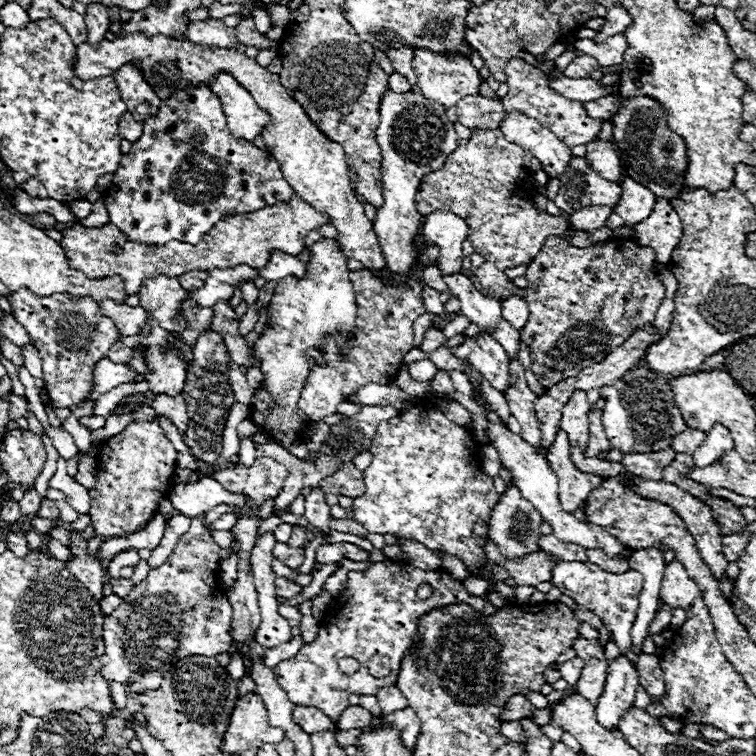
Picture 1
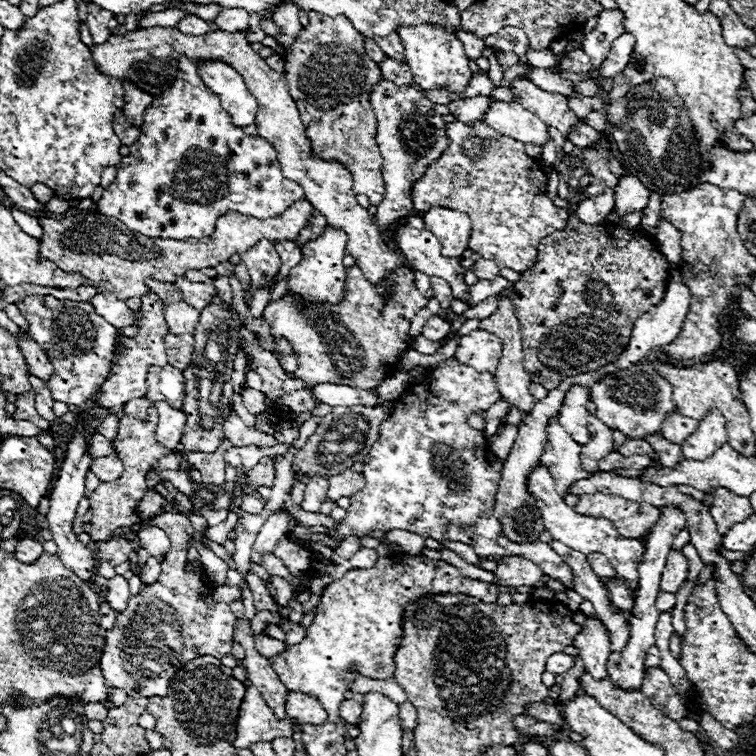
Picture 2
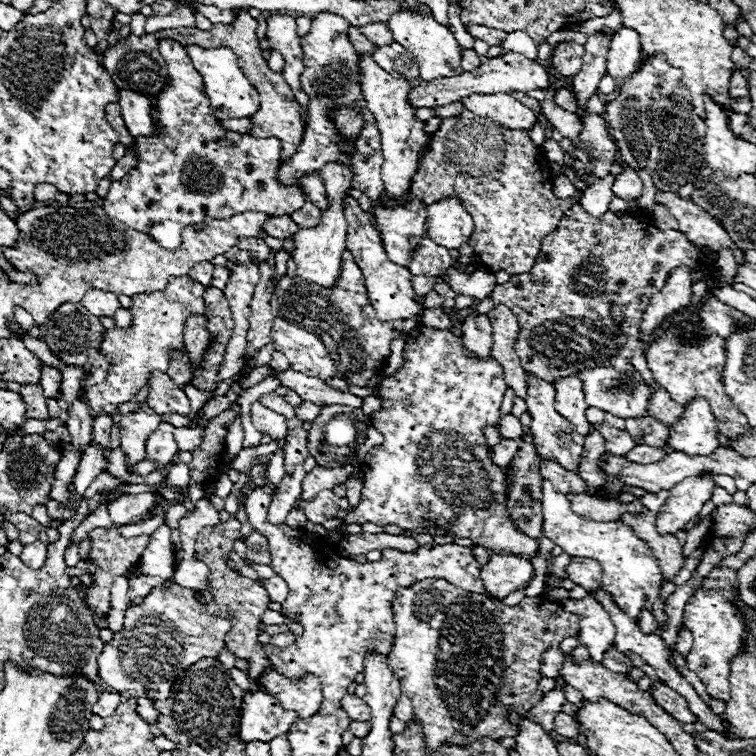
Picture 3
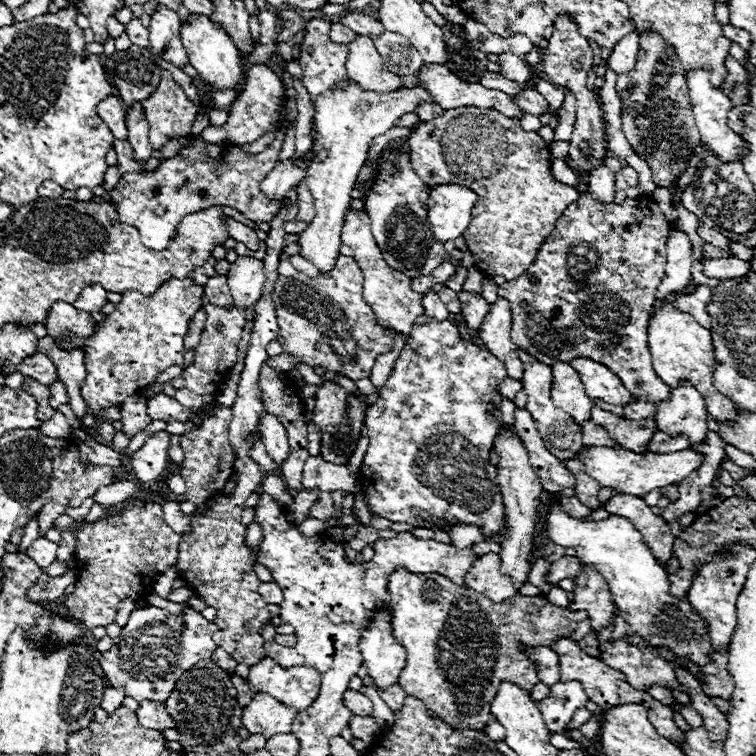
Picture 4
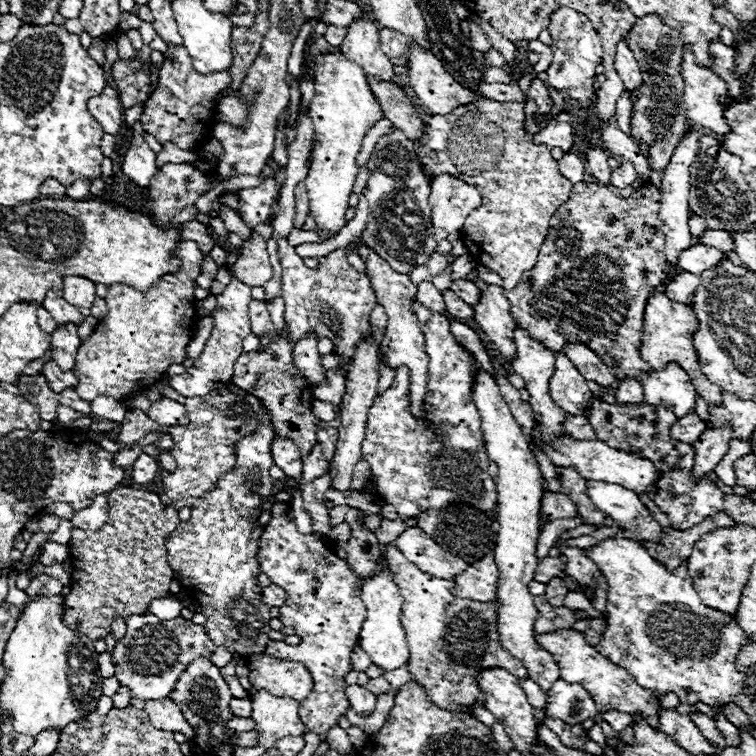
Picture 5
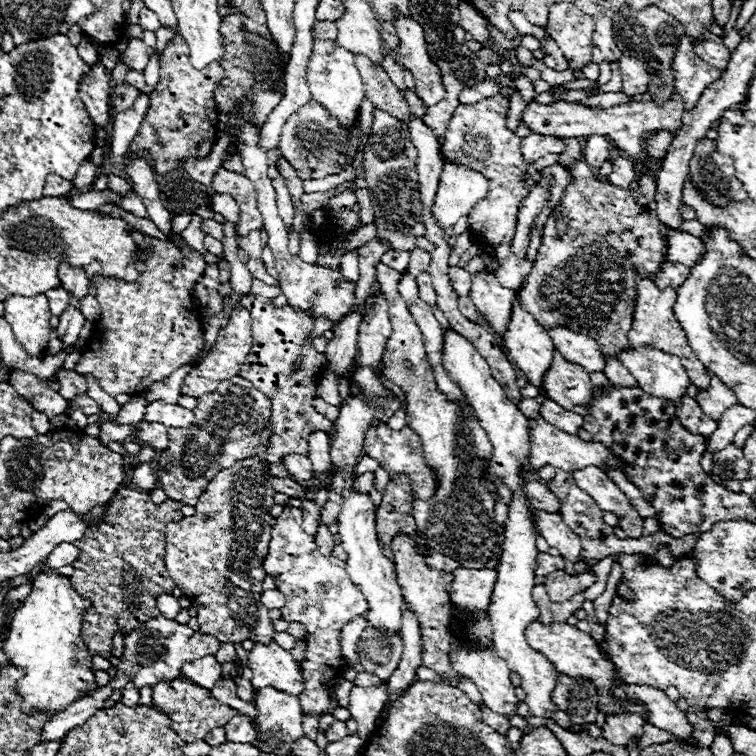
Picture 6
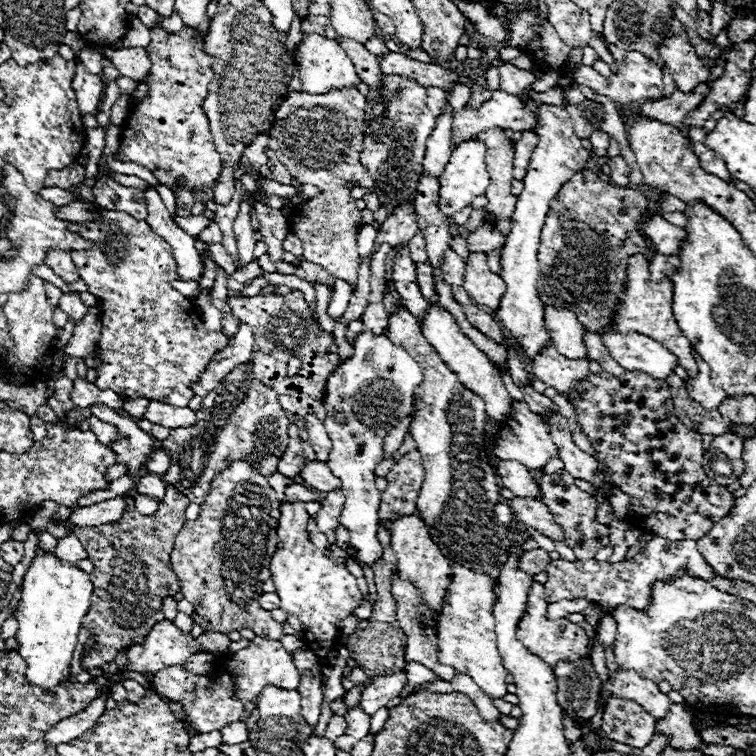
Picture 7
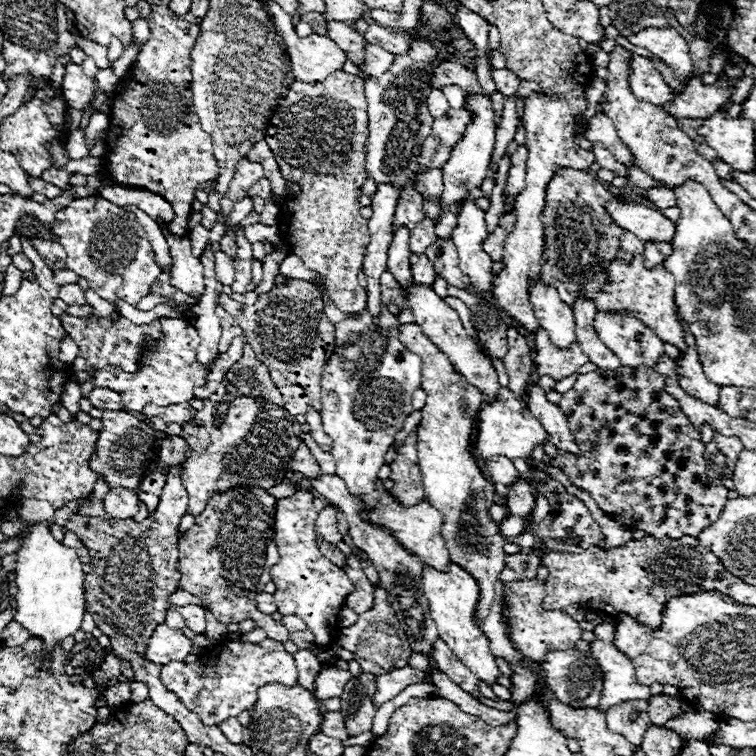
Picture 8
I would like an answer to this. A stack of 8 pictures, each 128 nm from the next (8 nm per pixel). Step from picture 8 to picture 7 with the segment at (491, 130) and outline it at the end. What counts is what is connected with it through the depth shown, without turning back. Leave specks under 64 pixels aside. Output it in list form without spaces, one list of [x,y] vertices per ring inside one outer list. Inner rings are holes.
[[[478,138],[466,140],[460,146],[456,146],[452,150],[452,156],[440,176],[440,200],[438,206],[446,216],[456,214],[458,210],[462,210],[468,202],[472,202],[476,196],[484,194],[488,184],[490,184],[490,176],[486,172],[486,144],[480,142]]]

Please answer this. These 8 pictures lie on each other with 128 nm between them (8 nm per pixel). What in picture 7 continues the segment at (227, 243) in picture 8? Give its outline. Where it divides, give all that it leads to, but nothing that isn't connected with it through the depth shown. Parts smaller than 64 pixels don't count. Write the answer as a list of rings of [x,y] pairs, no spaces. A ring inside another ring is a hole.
[[[210,244],[210,246],[208,246],[208,252],[210,252],[212,260],[214,260],[222,270],[226,270],[226,274],[228,274],[228,276],[236,272],[234,260],[232,260],[232,256],[222,248],[222,244]]]

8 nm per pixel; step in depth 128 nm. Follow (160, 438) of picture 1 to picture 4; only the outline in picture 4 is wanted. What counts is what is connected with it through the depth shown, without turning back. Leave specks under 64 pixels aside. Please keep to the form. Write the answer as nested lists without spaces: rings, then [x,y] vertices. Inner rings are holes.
[[[138,394],[128,398],[120,406],[120,412],[122,412],[122,424],[124,424],[122,432],[126,432],[130,438],[152,422],[152,418],[148,418],[148,414],[146,414],[146,398],[138,396]]]

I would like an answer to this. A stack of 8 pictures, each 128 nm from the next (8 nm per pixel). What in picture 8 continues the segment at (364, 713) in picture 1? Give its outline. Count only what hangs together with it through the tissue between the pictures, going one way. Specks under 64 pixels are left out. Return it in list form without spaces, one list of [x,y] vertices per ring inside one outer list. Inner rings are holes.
[[[404,666],[404,668],[396,668],[396,670],[388,672],[388,674],[378,676],[378,680],[376,680],[376,688],[378,690],[372,696],[374,706],[382,706],[384,702],[392,700],[398,692],[402,692],[406,686],[416,684],[420,680],[433,682],[432,674],[429,671],[414,670],[412,666]]]

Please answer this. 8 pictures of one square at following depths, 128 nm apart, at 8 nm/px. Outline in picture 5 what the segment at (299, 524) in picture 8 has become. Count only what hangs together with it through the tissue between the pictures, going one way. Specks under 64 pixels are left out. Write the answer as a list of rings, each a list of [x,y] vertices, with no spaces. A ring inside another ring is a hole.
[[[278,502],[272,506],[272,520],[266,524],[262,538],[260,538],[258,562],[260,562],[260,570],[272,580],[272,584],[286,590],[286,602],[280,608],[278,618],[284,622],[284,626],[292,626],[296,630],[296,634],[302,638],[300,646],[269,640],[265,653],[276,656],[276,658],[282,658],[282,660],[300,662],[308,668],[308,672],[314,678],[314,688],[312,688],[312,694],[308,694],[308,698],[304,702],[300,702],[298,714],[300,714],[300,720],[306,726],[306,730],[316,732],[320,736],[320,740],[324,740],[326,738],[324,732],[328,732],[338,722],[338,718],[342,714],[346,714],[346,710],[350,708],[348,698],[344,694],[344,690],[346,690],[344,678],[352,670],[350,654],[352,654],[354,646],[358,644],[360,628],[362,628],[362,622],[366,618],[366,606],[360,600],[360,588],[358,588],[360,580],[348,570],[348,566],[342,558],[338,558],[334,552],[330,552],[326,548],[326,544],[322,540],[318,540],[314,534],[300,534],[298,532],[292,508],[284,502]]]

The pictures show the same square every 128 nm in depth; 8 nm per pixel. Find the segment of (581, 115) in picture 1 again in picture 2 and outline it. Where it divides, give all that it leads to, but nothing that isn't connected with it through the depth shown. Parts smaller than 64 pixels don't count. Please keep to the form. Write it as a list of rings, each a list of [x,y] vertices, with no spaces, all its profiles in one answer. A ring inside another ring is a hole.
[[[516,78],[510,88],[522,106],[532,110],[544,124],[558,128],[564,136],[580,120],[568,108],[568,100],[562,94],[544,94],[544,90],[522,78]]]

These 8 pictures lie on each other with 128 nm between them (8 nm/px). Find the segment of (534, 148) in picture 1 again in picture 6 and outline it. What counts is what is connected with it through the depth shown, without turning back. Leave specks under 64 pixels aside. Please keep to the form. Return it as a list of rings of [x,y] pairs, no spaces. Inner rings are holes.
[[[398,14],[394,20],[394,28],[400,38],[398,44],[400,64],[414,74],[416,94],[420,94],[426,106],[436,106],[444,98],[446,90],[440,80],[438,66],[434,66],[432,58],[428,56],[428,46],[422,26],[416,20]]]

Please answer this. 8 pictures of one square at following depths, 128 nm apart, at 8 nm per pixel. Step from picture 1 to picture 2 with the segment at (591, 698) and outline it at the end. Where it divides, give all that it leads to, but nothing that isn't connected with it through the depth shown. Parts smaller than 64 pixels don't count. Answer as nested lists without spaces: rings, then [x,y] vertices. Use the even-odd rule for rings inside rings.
[[[588,616],[580,634],[576,636],[574,646],[580,650],[584,660],[584,670],[594,676],[596,680],[603,680],[608,676],[606,660],[610,656],[610,634],[606,626],[598,620]]]

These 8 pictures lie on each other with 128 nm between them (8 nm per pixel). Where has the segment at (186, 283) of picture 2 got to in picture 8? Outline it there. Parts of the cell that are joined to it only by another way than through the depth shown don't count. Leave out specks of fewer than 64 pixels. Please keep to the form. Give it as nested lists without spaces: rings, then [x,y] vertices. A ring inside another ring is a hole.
[[[100,196],[80,198],[60,208],[56,212],[56,220],[52,222],[52,232],[66,250],[68,270],[86,278],[90,290],[108,302],[120,298],[136,306],[160,274],[152,246],[138,218]],[[162,318],[164,338],[148,346],[148,354],[144,356],[144,366],[138,372],[122,372],[118,368],[106,368],[96,374],[94,386],[116,390],[130,412],[142,412],[146,404],[170,406],[190,402],[194,398],[194,388],[206,384],[206,368],[196,362],[196,348],[200,344],[200,336],[196,328],[185,318]]]

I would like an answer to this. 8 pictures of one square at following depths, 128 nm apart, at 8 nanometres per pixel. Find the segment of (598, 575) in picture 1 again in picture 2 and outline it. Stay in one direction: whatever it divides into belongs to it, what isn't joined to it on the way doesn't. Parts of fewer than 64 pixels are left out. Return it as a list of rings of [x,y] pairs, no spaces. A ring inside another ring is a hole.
[[[456,358],[440,360],[436,368],[430,368],[418,384],[412,384],[392,406],[392,414],[380,424],[378,442],[372,446],[364,458],[364,490],[358,490],[350,498],[348,516],[342,520],[354,534],[366,534],[372,530],[390,532],[394,528],[414,532],[422,538],[450,540],[470,544],[482,558],[502,558],[502,556],[524,556],[536,562],[544,574],[560,580],[564,588],[572,588],[572,570],[562,562],[562,558],[544,542],[510,542],[504,536],[500,520],[494,516],[494,502],[500,482],[500,472],[496,472],[486,456],[488,442],[484,434],[468,424],[470,414],[484,414],[502,396],[498,392],[496,378],[488,372],[472,370],[470,366],[458,362]],[[604,578],[604,584],[608,588],[608,594],[612,598],[612,604],[616,610],[620,610],[624,616],[630,616],[630,610],[634,606],[634,598],[628,592],[628,588],[624,586],[622,580],[614,580],[614,578]]]

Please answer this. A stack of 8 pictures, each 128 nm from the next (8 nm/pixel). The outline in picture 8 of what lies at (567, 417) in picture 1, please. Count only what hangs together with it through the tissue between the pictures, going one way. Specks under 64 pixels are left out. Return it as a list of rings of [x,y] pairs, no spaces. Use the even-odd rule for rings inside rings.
[[[544,328],[536,330],[534,342],[534,366],[540,376],[552,376],[554,380],[562,380],[578,372],[578,368],[588,362],[588,356],[580,350],[578,342],[572,342],[570,348],[558,348],[550,342]]]

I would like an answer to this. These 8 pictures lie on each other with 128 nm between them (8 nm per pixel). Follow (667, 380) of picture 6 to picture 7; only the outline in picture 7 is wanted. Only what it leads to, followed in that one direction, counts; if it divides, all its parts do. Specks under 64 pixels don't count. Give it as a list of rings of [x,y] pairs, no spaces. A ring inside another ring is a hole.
[[[604,328],[600,336],[612,358],[628,372],[638,370],[666,380],[666,376],[674,370],[676,356],[654,338],[644,334],[620,334],[614,328]]]

